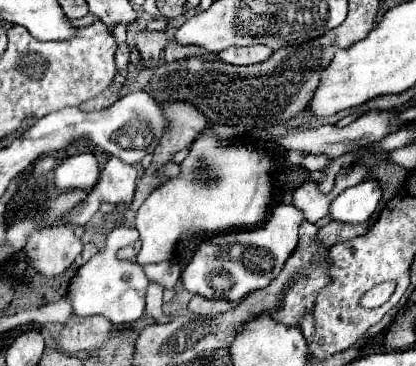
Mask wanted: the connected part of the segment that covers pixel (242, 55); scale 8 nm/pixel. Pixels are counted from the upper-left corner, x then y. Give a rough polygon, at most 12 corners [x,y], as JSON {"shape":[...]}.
{"shape":[[263,45],[223,49],[217,57],[231,65],[253,65],[273,51]]}

